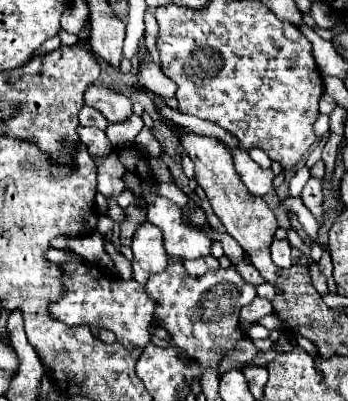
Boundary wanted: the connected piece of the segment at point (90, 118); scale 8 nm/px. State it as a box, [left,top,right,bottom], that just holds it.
[79,105,107,129]

